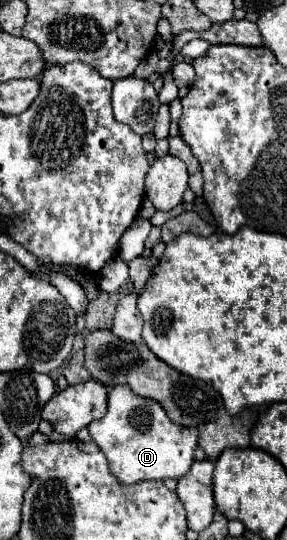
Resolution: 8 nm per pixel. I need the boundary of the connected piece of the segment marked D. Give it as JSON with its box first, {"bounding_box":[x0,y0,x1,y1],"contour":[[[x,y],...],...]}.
{"bounding_box":[90,386,198,484],"contour":[[[114,386],[108,392],[108,412],[90,426],[92,440],[108,458],[108,468],[122,484],[136,484],[142,480],[180,478],[196,460],[198,430],[174,424],[164,408],[154,400],[136,396],[128,386]]]}

